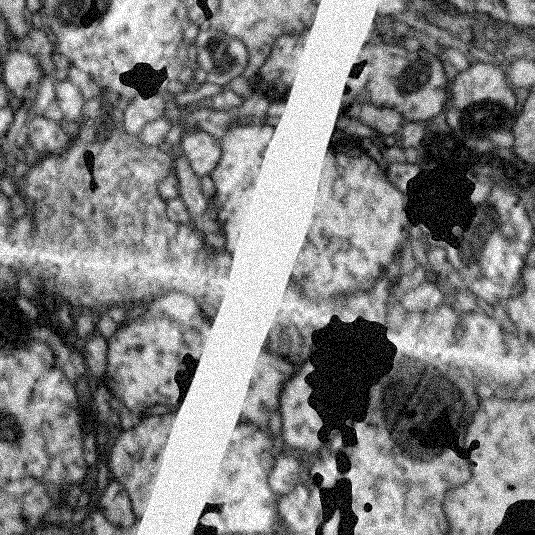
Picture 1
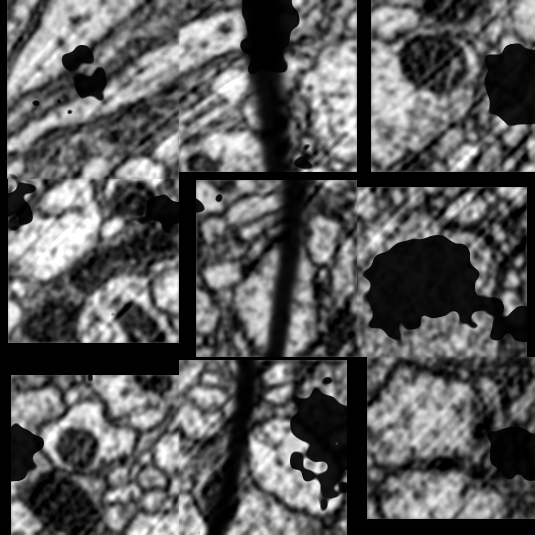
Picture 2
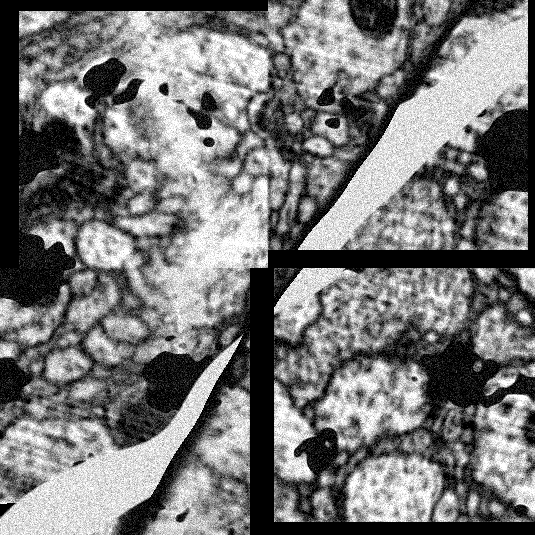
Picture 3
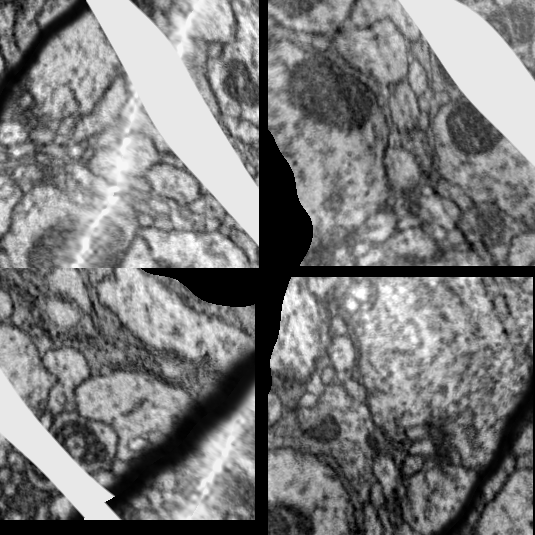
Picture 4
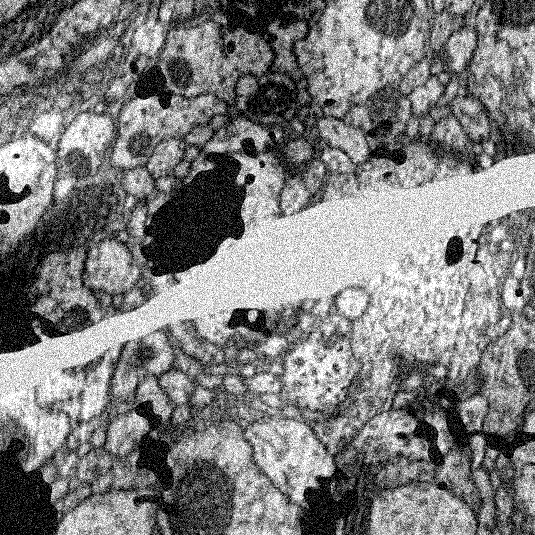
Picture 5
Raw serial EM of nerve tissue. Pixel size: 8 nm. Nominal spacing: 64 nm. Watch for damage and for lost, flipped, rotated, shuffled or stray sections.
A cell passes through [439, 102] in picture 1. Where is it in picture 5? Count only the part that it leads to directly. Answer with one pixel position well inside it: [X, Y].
[144, 121]

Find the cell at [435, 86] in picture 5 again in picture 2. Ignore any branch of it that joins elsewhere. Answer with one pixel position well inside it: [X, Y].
[459, 161]

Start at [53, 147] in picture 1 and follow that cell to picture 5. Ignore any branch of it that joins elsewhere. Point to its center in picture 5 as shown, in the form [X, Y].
[448, 134]

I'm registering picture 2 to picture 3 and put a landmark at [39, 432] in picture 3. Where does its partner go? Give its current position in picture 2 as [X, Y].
[156, 523]

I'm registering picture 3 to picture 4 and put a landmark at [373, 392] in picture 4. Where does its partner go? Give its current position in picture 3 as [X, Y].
[463, 302]

